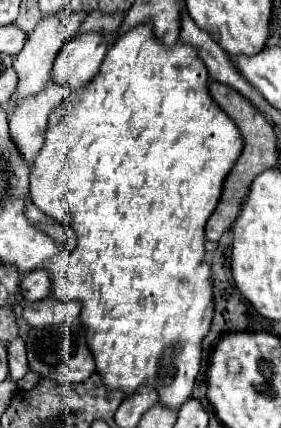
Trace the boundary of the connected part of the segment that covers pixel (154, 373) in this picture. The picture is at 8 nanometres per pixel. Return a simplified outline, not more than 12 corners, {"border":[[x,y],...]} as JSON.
{"border":[[191,43],[109,47],[31,201],[107,389],[177,411],[243,151]]}

